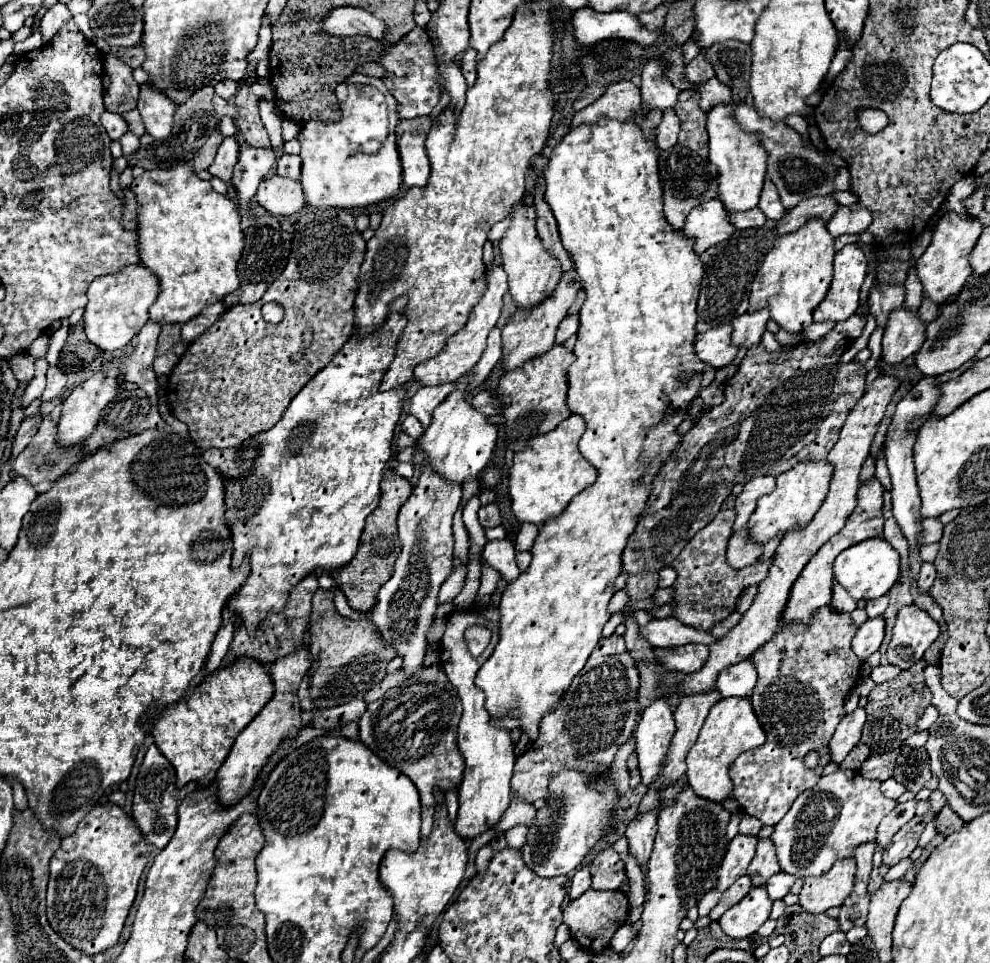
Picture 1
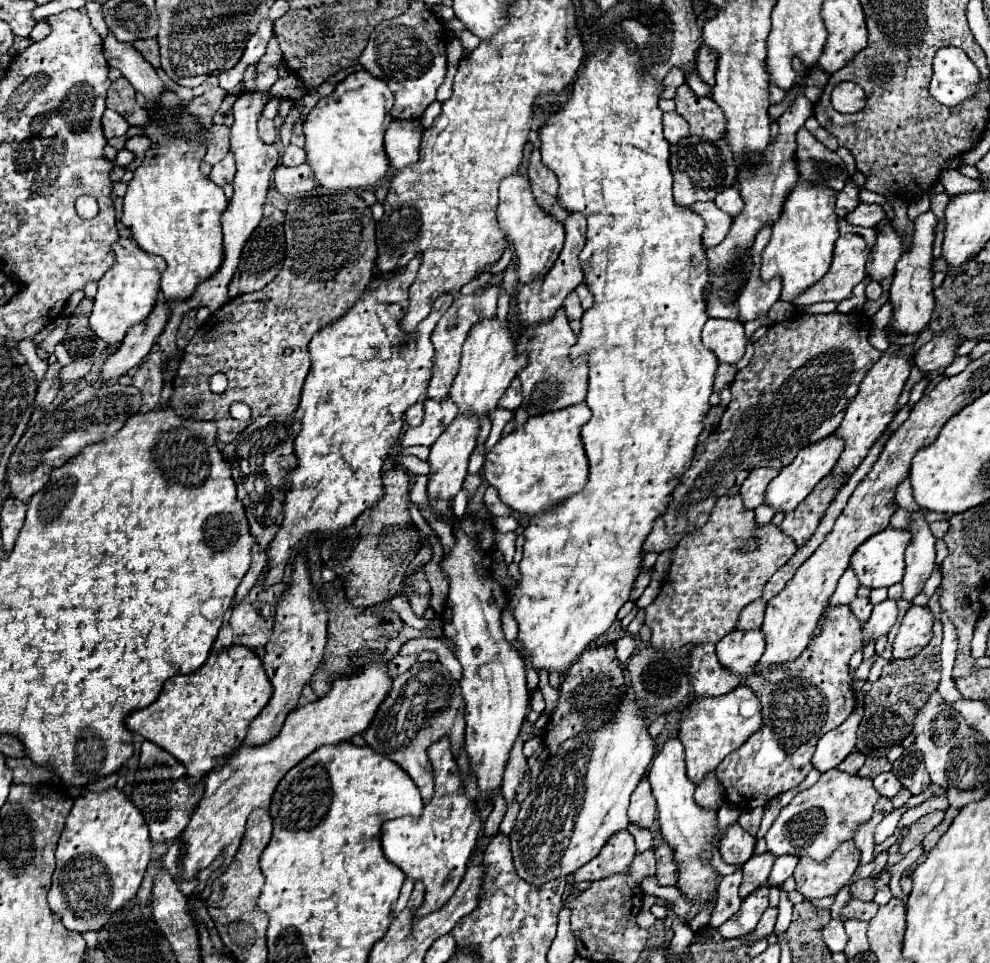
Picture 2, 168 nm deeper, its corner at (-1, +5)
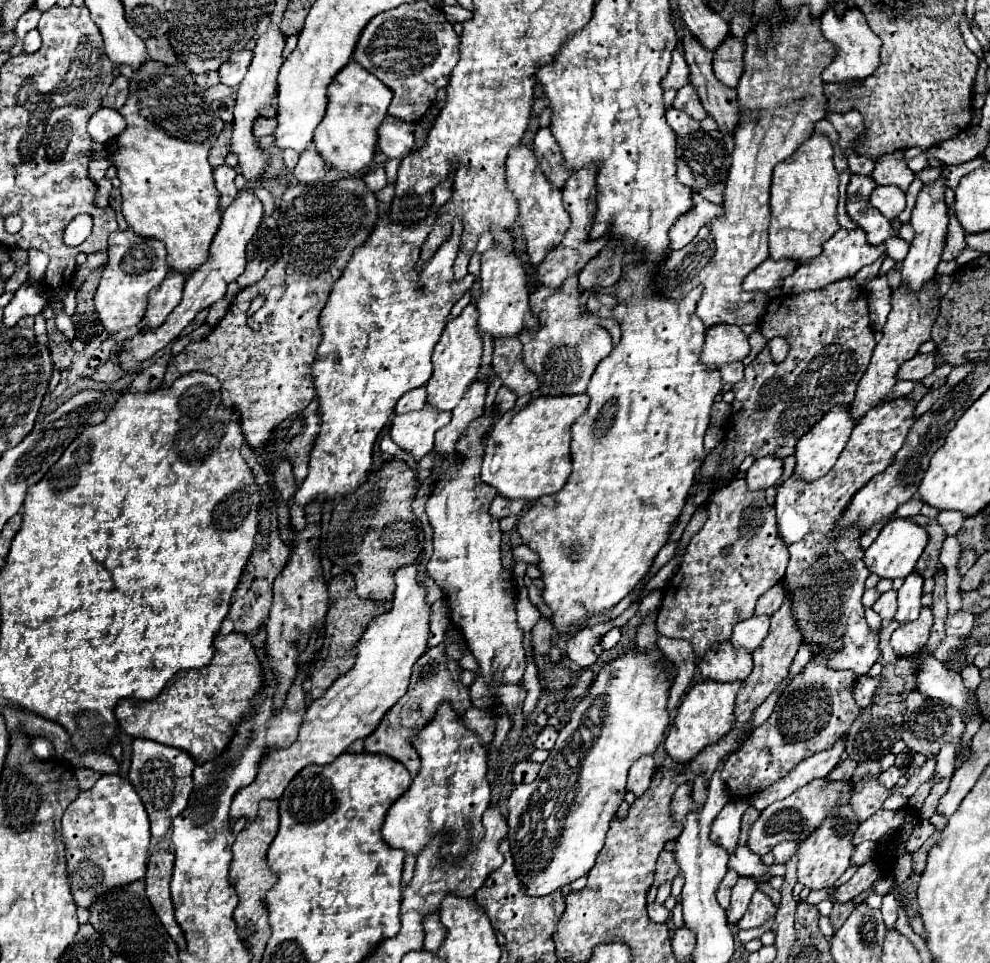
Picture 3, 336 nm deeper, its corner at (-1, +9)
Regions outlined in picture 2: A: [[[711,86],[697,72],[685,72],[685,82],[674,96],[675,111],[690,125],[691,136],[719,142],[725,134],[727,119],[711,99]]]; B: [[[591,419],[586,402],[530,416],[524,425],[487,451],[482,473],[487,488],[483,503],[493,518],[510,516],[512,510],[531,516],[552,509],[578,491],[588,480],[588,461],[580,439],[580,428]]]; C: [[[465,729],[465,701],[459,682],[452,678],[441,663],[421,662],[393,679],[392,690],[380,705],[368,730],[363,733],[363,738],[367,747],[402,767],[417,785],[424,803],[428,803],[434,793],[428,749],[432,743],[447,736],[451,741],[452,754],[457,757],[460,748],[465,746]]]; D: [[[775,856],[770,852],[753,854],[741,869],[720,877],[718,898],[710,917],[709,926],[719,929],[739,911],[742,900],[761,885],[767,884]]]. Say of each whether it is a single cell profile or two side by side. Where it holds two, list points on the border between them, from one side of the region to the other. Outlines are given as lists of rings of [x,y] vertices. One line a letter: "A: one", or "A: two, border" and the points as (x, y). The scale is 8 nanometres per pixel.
A: two, border (684, 82), (695, 94), (699, 96), (709, 95)
B: two, border (487, 486), (490, 485), (499, 498), (513, 509)
C: one
D: two, border (741, 869), (742, 877), (738, 894), (742, 899)

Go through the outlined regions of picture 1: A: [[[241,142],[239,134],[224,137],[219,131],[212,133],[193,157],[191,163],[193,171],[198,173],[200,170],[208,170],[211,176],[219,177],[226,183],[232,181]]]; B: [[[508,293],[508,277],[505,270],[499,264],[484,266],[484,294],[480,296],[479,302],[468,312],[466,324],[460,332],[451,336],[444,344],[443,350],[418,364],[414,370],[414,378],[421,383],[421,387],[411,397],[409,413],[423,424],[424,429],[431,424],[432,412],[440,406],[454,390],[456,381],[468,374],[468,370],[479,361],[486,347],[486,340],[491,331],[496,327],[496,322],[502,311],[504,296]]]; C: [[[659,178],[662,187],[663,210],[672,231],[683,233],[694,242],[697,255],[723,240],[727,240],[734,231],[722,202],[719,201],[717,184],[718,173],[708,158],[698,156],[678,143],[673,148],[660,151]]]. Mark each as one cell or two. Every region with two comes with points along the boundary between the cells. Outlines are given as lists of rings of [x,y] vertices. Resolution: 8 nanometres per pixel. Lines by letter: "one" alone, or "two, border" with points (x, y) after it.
A: two, border (224, 137), (218, 145), (208, 169)
B: two, border (455, 381), (449, 380), (436, 384), (422, 385)
C: two, border (715, 197), (699, 203), (686, 216), (682, 225), (682, 232)

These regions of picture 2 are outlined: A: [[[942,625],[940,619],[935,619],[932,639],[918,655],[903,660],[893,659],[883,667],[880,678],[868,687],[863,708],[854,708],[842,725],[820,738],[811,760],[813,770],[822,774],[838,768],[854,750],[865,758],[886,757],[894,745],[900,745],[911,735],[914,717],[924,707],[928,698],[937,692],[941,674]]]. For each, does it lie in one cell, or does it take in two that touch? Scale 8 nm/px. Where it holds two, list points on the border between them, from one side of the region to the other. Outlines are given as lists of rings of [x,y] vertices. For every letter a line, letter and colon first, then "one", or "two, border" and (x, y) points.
A: two, border (863, 708), (856, 731), (855, 749)

